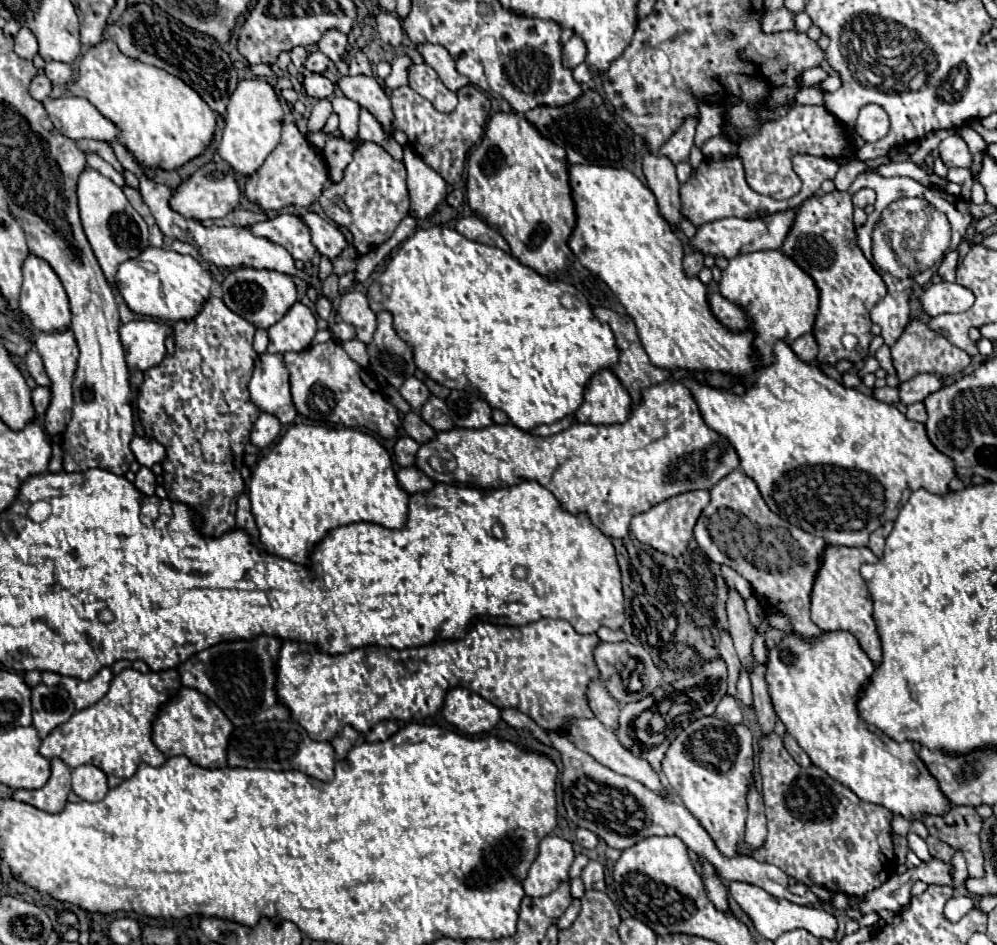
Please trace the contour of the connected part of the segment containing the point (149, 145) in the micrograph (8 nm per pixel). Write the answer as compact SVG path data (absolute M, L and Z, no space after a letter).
M111 39L89 47L81 61L77 79L69 89L73 95L91 101L119 129L119 143L139 161L141 167L173 171L205 153L215 131L215 113L181 79L125 57Z

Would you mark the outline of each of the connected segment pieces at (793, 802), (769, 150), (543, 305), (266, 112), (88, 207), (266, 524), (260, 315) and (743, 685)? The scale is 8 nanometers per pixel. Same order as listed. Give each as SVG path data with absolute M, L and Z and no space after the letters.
M777 733L761 739L761 777L763 777L763 797L767 811L767 841L757 851L747 851L745 845L739 847L741 855L755 857L757 861L777 865L795 881L811 887L819 885L833 893L865 895L867 891L879 887L895 871L893 843L891 843L891 817L893 813L881 805L861 801L849 787L841 785L829 777L823 769L811 765L809 769L793 761L793 757L783 747Z
M795 105L791 111L761 127L761 131L739 143L737 157L743 161L745 179L749 187L773 199L789 199L799 193L801 179L793 171L793 155L813 155L827 159L847 159L855 155L857 147L845 123L831 115L823 105Z
M429 227L429 229L417 229L399 249L399 253L391 259L391 263L387 265L387 269L379 275L379 279L375 279L369 289L369 307L375 313L381 313L383 309L389 311L393 315L393 327L397 331L397 335L409 343L409 347L413 349L413 361L417 365L419 371L423 371L427 377L431 377L433 381L437 381L443 387L449 389L461 389L461 391L469 391L479 395L481 399L485 399L493 409L501 409L507 413L507 417L511 419L513 425L517 425L519 429L531 431L537 425L551 425L563 417L567 417L569 413L575 413L577 407L583 401L583 389L589 381L589 377L603 369L609 367L609 361L613 361L613 357L617 357L617 347L613 345L613 333L609 329L607 323L601 323L595 315L587 299L580 301L576 296L569 294L569 287L561 281L549 281L545 277L541 277L539 273L535 273L533 269L521 265L515 257L511 257L509 253L491 247L491 245L481 245L477 241L469 241L463 235L459 235L455 229L449 227Z
M243 79L231 95L225 115L223 139L217 149L221 159L225 159L237 173L253 175L265 161L265 157L277 147L281 139L281 125L285 113L279 103L279 95L265 79Z
M85 169L79 177L79 213L83 221L85 235L93 247L93 253L99 261L99 267L109 283L113 283L117 267L133 257L139 257L145 247L149 247L147 241L147 225L143 217L129 205L125 193L105 175L101 175L95 169Z
M293 425L253 471L249 483L249 499L263 549L269 555L273 553L293 563L309 565L309 555L319 539L325 537L325 531L335 527L369 521L389 529L401 529L407 521L409 495L397 489L393 461L373 435L345 427L327 429L315 425Z
M241 267L231 271L225 281L221 283L223 287L223 303L249 323L253 323L257 329L269 329L275 325L297 301L297 289L295 283L289 275L277 273L277 271L267 271L267 269L251 269L251 267Z
M741 667L739 679L737 679L737 699L745 705L753 703L753 695L751 695L751 681L749 681L749 673L745 671L745 667Z

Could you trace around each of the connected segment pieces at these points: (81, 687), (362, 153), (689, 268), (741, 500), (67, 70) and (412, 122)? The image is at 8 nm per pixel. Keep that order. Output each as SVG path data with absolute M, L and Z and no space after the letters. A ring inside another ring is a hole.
M109 667L99 669L99 673L91 677L89 681L81 681L75 677L63 677L59 673L43 673L43 683L63 687L69 693L77 709L85 709L89 705L95 705L99 699L103 699L103 695L109 691L111 679L113 679L113 673Z
M361 143L353 149L353 159L345 167L343 179L325 189L319 197L319 203L329 219L349 229L349 233L353 235L355 251L359 255L365 255L369 253L369 249L383 245L395 233L401 219L409 215L405 165L401 161L395 161L381 145ZM335 195L343 197L345 207L339 207L331 201Z
M689 253L683 259L683 269L687 277L697 277L699 271L703 269L703 255L701 253Z
M735 469L709 489L711 501L701 511L693 537L711 561L737 569L763 595L767 605L785 611L793 621L793 631L803 637L817 637L821 629L809 617L809 593L819 569L819 555L825 547L821 537L813 537L799 527L777 517L763 501L755 481Z
M49 61L45 65L45 75L51 79L51 83L65 87L65 83L71 79L71 65L59 63L59 61Z
M409 85L393 89L389 101L393 107L393 129L407 135L413 151L433 171L437 171L447 185L455 185L457 181L461 181L467 153L483 137L485 123L491 113L491 101L487 99L487 95L475 85L465 85L459 89L459 105L451 113L439 113L425 97L415 93Z

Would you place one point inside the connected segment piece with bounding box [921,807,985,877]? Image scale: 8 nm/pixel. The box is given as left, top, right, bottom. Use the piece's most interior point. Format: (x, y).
(959, 827)

